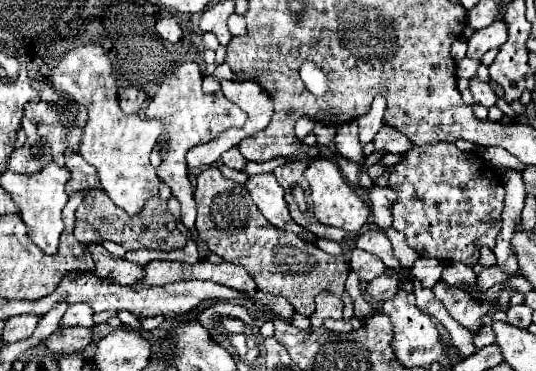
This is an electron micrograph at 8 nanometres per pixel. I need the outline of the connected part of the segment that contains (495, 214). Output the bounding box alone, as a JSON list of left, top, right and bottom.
[387,143,505,269]

